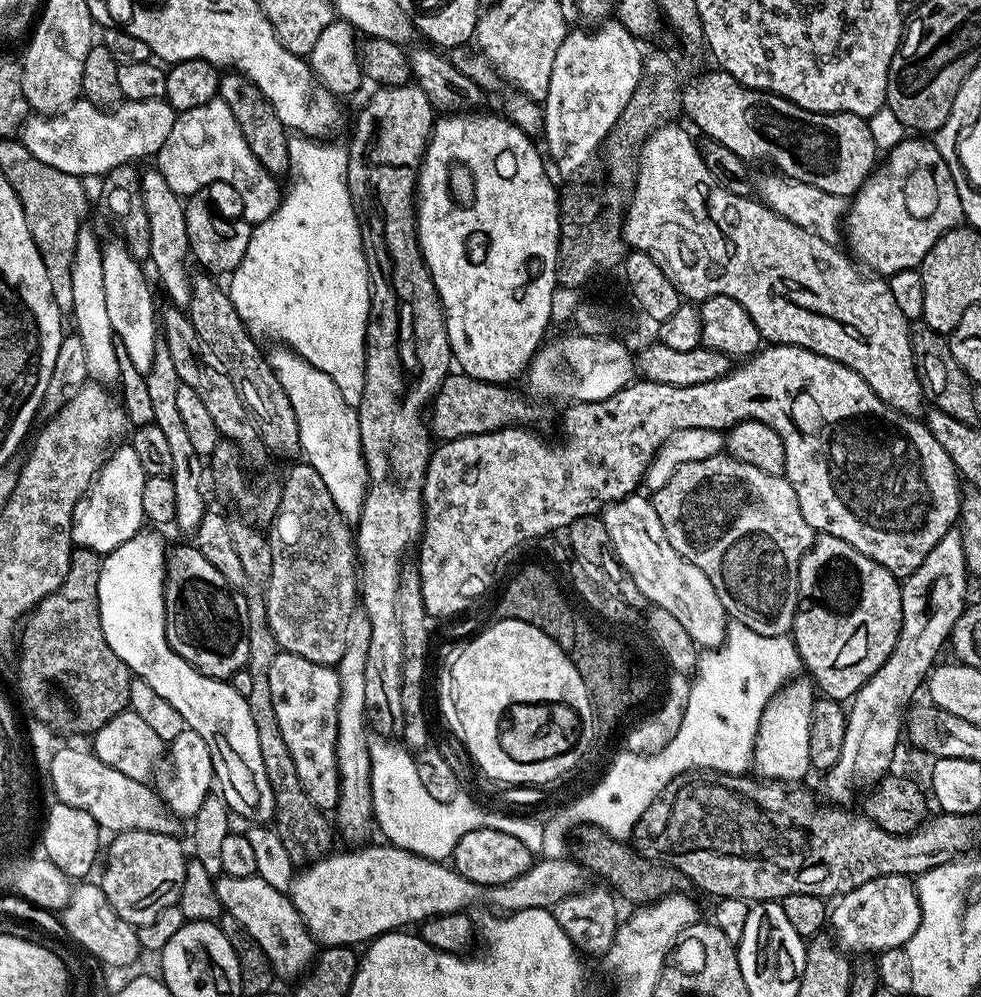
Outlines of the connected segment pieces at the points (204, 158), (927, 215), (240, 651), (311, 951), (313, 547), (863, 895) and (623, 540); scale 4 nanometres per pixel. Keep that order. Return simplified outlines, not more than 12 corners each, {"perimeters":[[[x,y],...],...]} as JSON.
{"perimeters":[[[219,98],[179,113],[154,157],[181,198],[229,184],[242,219],[282,188]],[[931,139],[898,142],[851,197],[846,244],[884,278],[964,220]],[[191,544],[166,556],[164,629],[228,680],[250,658],[248,603]],[[221,875],[225,913],[281,981],[311,968],[317,941],[285,893]],[[322,474],[279,485],[266,618],[279,651],[336,666],[358,549]],[[883,876],[830,908],[848,954],[903,948],[920,899],[907,876]],[[651,499],[602,513],[621,569],[704,650],[730,617],[674,550]]]}

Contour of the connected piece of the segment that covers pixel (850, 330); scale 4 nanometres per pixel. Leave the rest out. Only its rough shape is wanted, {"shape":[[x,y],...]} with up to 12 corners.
{"shape":[[673,122],[640,148],[625,245],[685,301],[925,411],[887,279],[717,186]]}

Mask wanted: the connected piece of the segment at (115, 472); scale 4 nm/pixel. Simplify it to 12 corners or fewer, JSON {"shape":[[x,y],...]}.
{"shape":[[125,442],[76,504],[72,543],[112,552],[145,527],[138,454]]}

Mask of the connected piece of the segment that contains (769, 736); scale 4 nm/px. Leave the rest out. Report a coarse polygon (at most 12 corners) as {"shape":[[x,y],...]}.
{"shape":[[813,683],[780,688],[759,722],[753,767],[794,784],[811,771]]}

